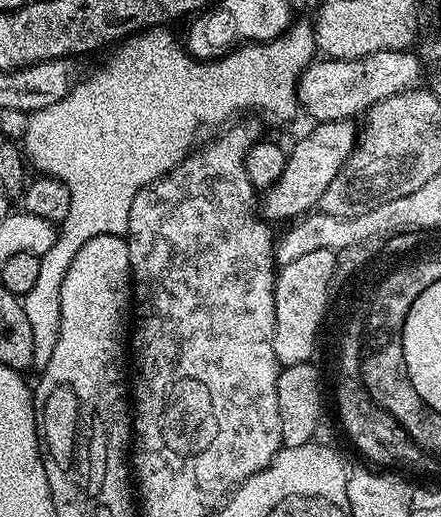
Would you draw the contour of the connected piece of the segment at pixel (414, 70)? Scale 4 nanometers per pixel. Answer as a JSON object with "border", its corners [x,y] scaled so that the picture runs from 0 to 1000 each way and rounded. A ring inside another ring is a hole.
{"border":[[[941,97],[914,99],[859,99],[834,106],[825,114],[748,114],[719,112],[692,130],[680,143],[680,157],[671,164],[671,195],[694,221],[717,238],[746,238],[769,230],[805,232],[823,224],[834,209],[846,207],[857,195],[866,195],[887,184],[900,184],[914,176],[941,176],[955,166],[961,153],[964,116]]]}

